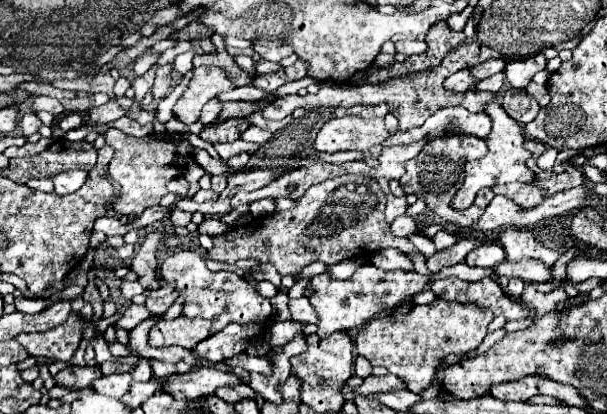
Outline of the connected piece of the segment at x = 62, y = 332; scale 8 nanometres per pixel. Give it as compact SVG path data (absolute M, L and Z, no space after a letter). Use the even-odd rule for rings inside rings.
M71 312L67 324L63 322L61 326L47 330L47 332L21 334L17 336L17 340L27 348L29 356L69 362L75 350L79 348L81 330L83 330L83 318Z

